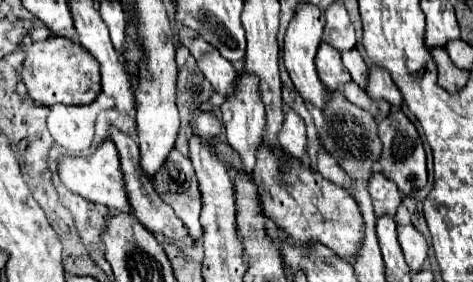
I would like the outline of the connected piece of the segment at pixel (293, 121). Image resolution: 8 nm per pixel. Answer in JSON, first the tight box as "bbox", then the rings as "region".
{"bbox":[280,107,306,161],"region":[[[286,107],[284,109],[284,121],[282,121],[282,129],[280,129],[280,147],[300,159],[300,161],[306,161],[306,129],[304,129],[304,121],[302,117]]]}

